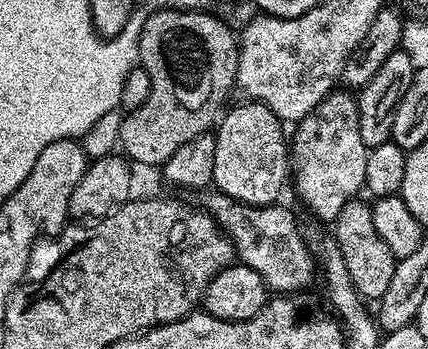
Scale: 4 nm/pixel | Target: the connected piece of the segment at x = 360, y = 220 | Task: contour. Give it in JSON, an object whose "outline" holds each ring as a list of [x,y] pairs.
{"outline":[[[351,200],[341,208],[341,213],[333,222],[333,228],[335,228],[333,240],[345,259],[345,271],[349,271],[349,279],[353,279],[353,287],[360,297],[375,303],[388,290],[397,259],[385,247],[385,239],[381,239],[381,235],[377,235],[377,227],[373,227],[371,205],[361,200]]]}

